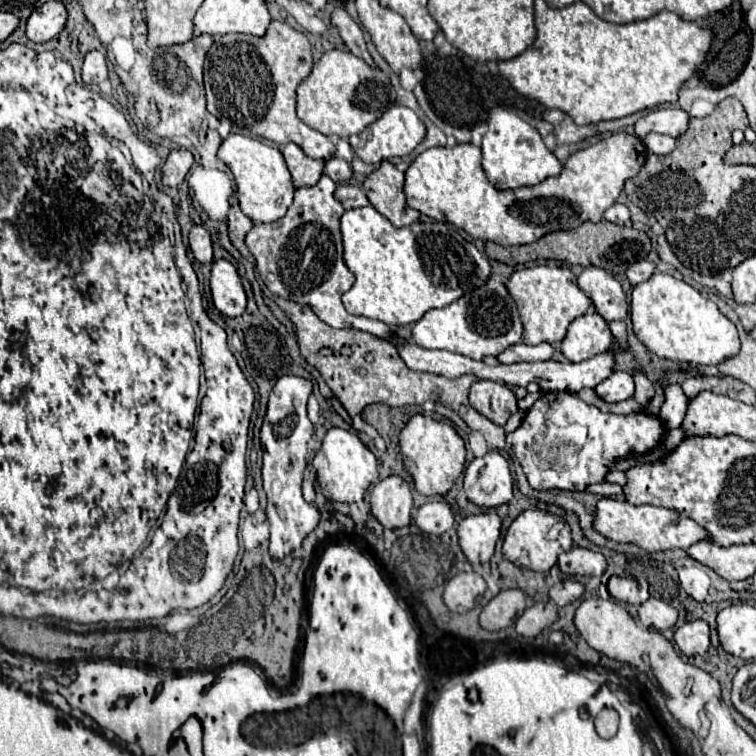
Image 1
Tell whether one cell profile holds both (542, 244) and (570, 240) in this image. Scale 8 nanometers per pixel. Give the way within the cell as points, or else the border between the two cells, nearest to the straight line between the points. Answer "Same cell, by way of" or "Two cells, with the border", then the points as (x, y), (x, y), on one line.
Same cell, by way of (556, 240)

